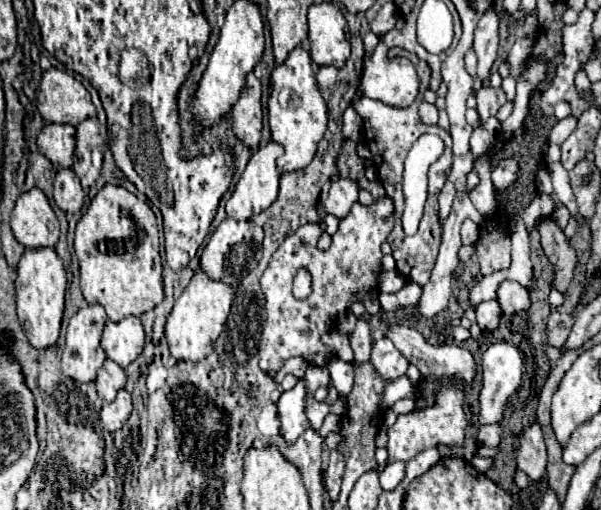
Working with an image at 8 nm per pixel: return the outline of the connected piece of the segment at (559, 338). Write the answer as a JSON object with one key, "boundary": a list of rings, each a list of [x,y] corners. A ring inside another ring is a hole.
{"boundary":[[[551,311],[549,321],[547,321],[547,333],[549,333],[549,345],[563,349],[565,341],[569,337],[569,329],[573,327],[573,317],[567,313]]]}

